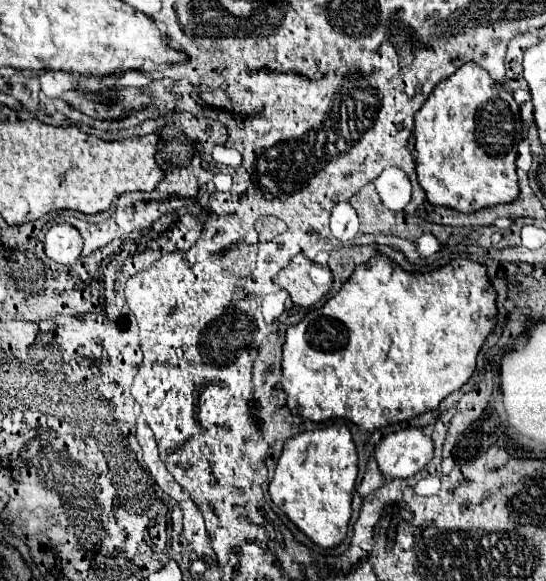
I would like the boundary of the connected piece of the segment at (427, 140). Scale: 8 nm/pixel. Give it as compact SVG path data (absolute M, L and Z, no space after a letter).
M469 61L451 77L441 81L425 105L415 115L415 161L417 179L433 205L451 207L461 213L473 213L483 207L511 203L519 195L517 185L517 145L521 141L519 105L501 83L493 81L485 69Z

